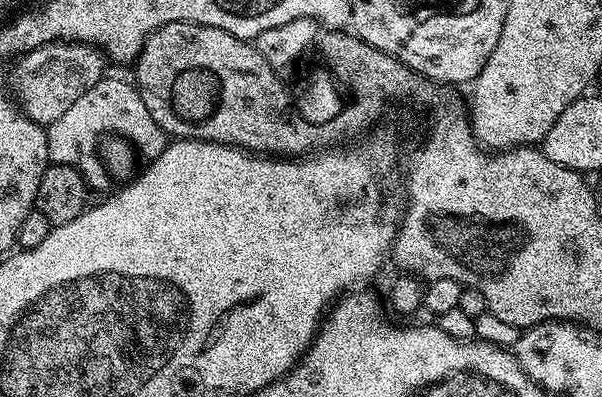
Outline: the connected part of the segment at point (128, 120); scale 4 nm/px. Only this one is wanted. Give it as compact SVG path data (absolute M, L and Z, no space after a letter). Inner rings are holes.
M103 77L59 121L48 124L47 149L49 150L50 163L71 165L85 178L90 188L97 189L105 182L110 182L111 176L105 170L99 154L99 144L112 133L114 136L128 139L133 144L136 154L152 161L163 153L167 145L165 130L147 113L147 105L143 105L143 97L137 92L136 86L125 79L109 79ZM109 131L109 132L108 132Z

